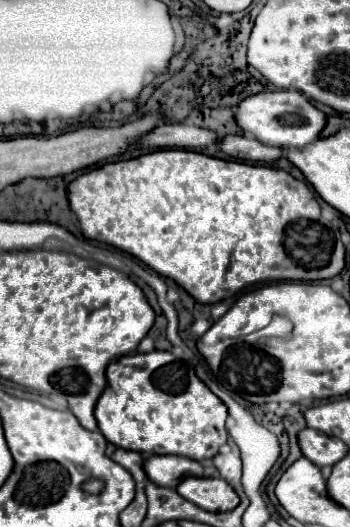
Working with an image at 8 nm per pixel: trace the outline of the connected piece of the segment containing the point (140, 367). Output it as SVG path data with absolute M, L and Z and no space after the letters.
M170 351L132 353L114 359L106 369L108 385L96 403L96 421L104 437L116 447L150 453L150 455L182 455L194 461L212 459L226 443L228 433L224 429L226 405L196 377L192 365L178 361Z

